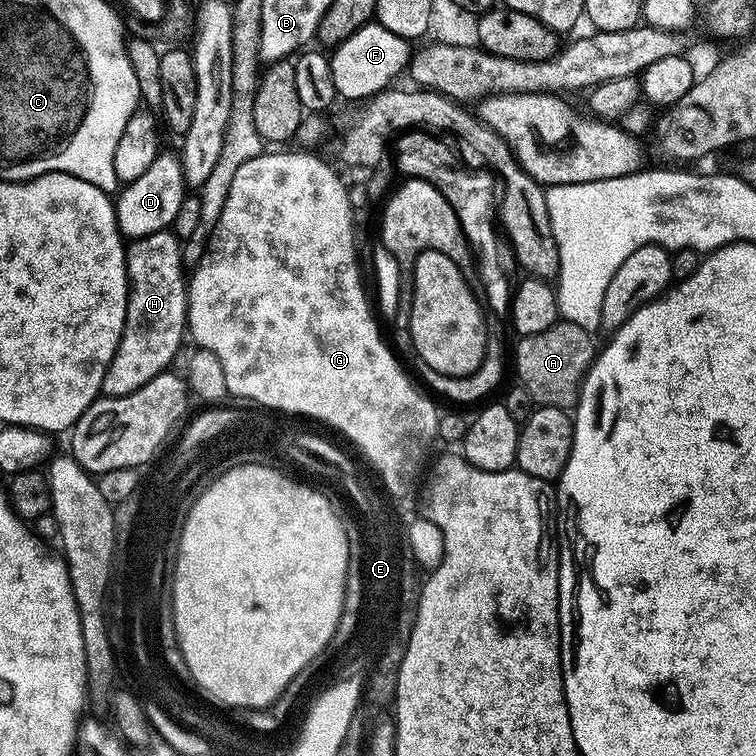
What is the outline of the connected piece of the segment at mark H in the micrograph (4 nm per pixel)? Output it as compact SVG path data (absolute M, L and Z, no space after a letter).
M172 230L155 232L154 234L146 234L142 238L132 240L126 248L128 254L128 309L126 310L126 322L122 330L122 338L118 342L118 350L114 354L114 358L110 362L110 366L106 370L106 378L102 378L101 393L106 396L125 396L126 394L134 394L134 390L138 390L142 386L146 386L146 382L150 382L150 378L154 378L160 372L165 371L169 367L168 364L180 352L180 343L183 342L184 336L186 340L186 321L188 319L188 290L186 287L186 265L182 255L182 240Z

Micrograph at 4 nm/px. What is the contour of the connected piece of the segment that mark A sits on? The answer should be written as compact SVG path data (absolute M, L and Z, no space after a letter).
M561 319L542 334L521 336L516 344L516 376L519 387L525 388L530 398L545 408L571 409L580 398L584 375L597 355L597 345L592 345L593 333Z

